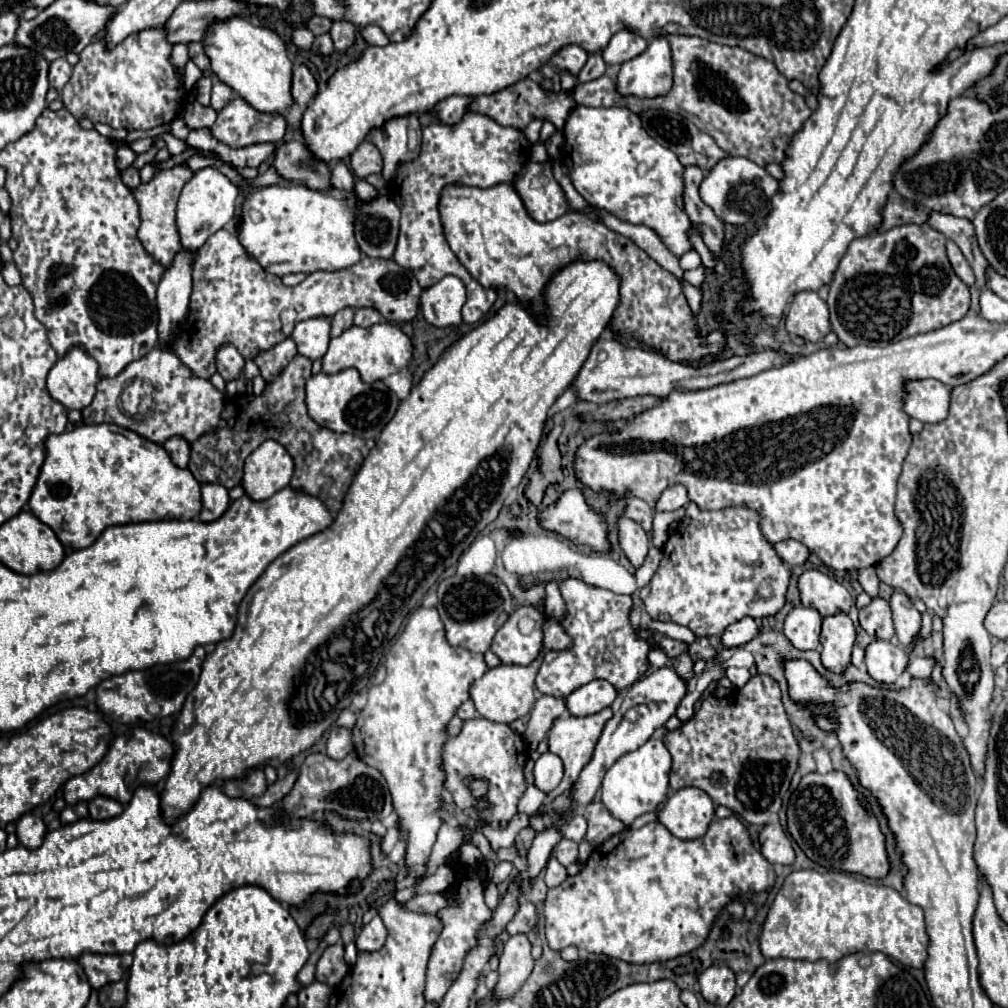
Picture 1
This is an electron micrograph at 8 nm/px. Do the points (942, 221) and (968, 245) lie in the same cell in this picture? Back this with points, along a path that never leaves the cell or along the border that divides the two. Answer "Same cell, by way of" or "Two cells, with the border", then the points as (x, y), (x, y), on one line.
Same cell, by way of (953, 236)

